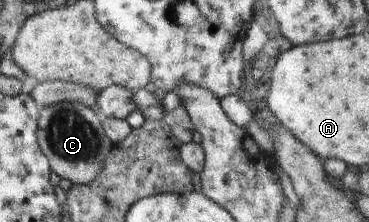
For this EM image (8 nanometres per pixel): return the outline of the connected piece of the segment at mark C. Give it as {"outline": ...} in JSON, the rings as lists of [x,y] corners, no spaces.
{"outline":[[[74,101],[47,106],[40,111],[36,137],[38,147],[48,159],[50,171],[72,184],[90,183],[102,171],[106,153],[113,144],[104,135],[100,116],[92,107]]]}

